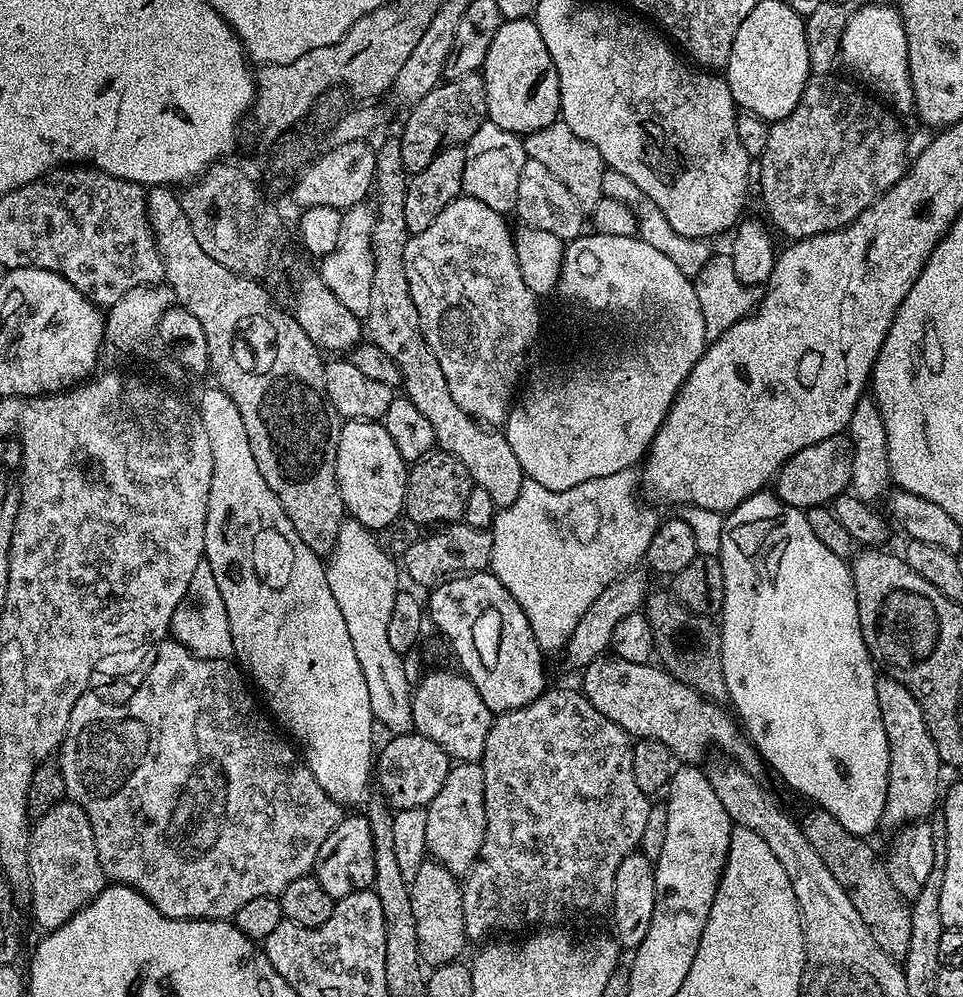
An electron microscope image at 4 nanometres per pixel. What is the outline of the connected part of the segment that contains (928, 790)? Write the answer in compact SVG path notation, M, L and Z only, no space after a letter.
M887 674L877 675L876 693L878 710L890 750L890 770L882 824L885 829L888 827L892 828L891 830L899 830L905 824L920 822L931 817L942 792L942 783L940 784L942 765L938 746L934 738L930 738L924 711L922 706L918 706L914 694L910 694L910 690L902 686L902 682Z

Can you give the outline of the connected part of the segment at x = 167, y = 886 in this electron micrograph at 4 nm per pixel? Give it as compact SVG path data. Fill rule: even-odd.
M169 638L155 645L154 659L147 665L144 674L144 681L133 690L132 697L121 704L111 704L95 696L92 690L84 692L70 714L64 742L58 749L64 791L67 799L82 806L82 810L86 810L86 818L90 818L94 842L98 846L98 862L102 862L105 877L112 884L125 884L127 888L141 892L162 915L175 920L228 920L242 910L243 904L254 898L279 897L280 892L294 882L294 878L302 878L315 869L322 842L330 838L334 826L338 826L342 818L342 805L334 802L334 798L318 786L314 774L298 755L297 749L277 731L258 703L245 673L231 659L207 660L195 656L189 648Z

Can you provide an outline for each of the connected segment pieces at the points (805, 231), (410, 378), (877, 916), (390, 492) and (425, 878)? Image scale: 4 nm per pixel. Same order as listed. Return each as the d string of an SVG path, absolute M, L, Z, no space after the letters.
M809 75L798 106L786 118L771 121L766 150L758 158L760 196L772 219L771 227L789 236L787 239L792 242L833 232L855 222L883 192L889 192L900 181L910 160L908 136L896 121L897 113L851 79L843 80L836 75Z
M395 139L388 140L384 145L377 147L374 152L376 158L376 173L374 192L376 204L374 211L376 221L372 231L372 253L374 254L374 287L370 289L370 314L366 317L366 332L371 343L382 350L382 354L390 354L400 371L400 383L403 395L407 396L414 406L418 406L418 411L430 421L430 426L434 426L434 438L436 439L439 451L448 452L470 474L473 485L487 490L490 498L494 498L497 509L510 506L514 498L518 498L518 490L522 490L525 482L525 474L522 466L518 466L518 457L514 455L514 450L510 450L510 442L506 442L503 431L493 430L485 426L479 420L475 420L454 398L450 395L450 386L446 386L446 374L442 374L442 366L438 366L438 358L434 358L434 350L426 342L422 334L422 326L418 318L418 310L414 310L414 298L410 298L410 290L406 282L406 246L408 245L409 230L406 226L406 190L408 189L409 173L404 171L402 166L402 150Z
M815 806L809 809L804 817L799 817L798 823L804 829L806 838L810 838L810 846L818 850L830 874L838 878L838 886L848 892L850 902L854 902L854 910L862 914L862 922L866 922L870 934L874 934L874 942L882 946L887 956L902 958L906 950L910 950L912 909L909 901L900 897L898 890L894 890L885 861L876 857L875 850L868 845L869 841L865 837L850 834L850 830L846 830L838 818Z
M350 420L341 423L336 455L336 477L345 513L362 526L383 530L399 520L404 511L409 465L394 446L383 423Z
M425 858L418 874L410 881L410 906L414 910L414 926L418 926L418 950L425 965L450 964L461 959L464 944L469 943L464 921L464 894L461 881L446 866Z

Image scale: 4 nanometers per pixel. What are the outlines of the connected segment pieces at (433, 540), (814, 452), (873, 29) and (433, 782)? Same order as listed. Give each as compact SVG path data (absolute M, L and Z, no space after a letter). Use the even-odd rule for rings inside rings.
M463 522L437 527L429 536L421 535L402 556L402 568L416 584L435 586L453 576L485 571L492 563L492 533Z
M847 434L822 438L822 442L814 442L814 446L806 446L798 450L782 465L774 477L774 494L783 504L791 508L807 510L828 506L837 496L849 491L854 470L854 446Z
M888 4L857 7L854 15L849 18L848 25L844 27L840 39L839 59L842 64L844 60L845 66L853 72L851 75L861 85L867 86L877 97L887 101L897 113L913 111L916 99L908 69L906 30L902 26L899 11L893 5L892 8Z
M396 734L391 737L392 741L385 746L384 749L379 749L378 755L374 760L374 780L375 783L380 783L380 788L384 793L382 793L383 799L387 801L393 809L399 810L401 808L424 808L428 803L434 798L434 794L438 794L438 790L442 790L442 782L446 782L446 774L448 773L450 767L450 757L447 752L442 750L442 746L438 746L438 742L434 742L431 738L423 734Z

